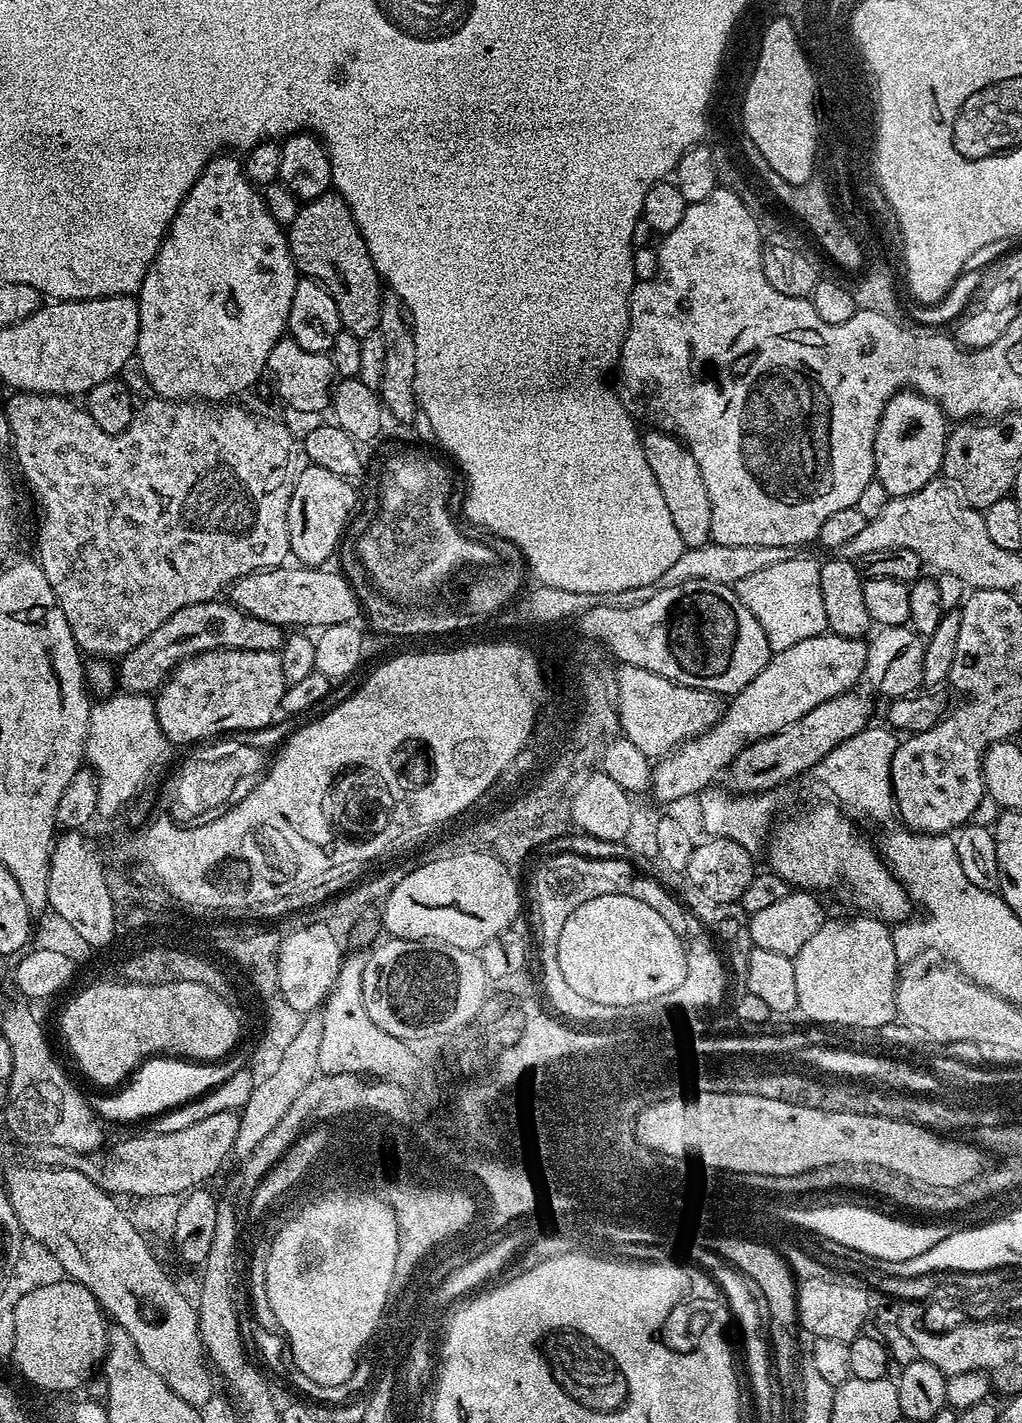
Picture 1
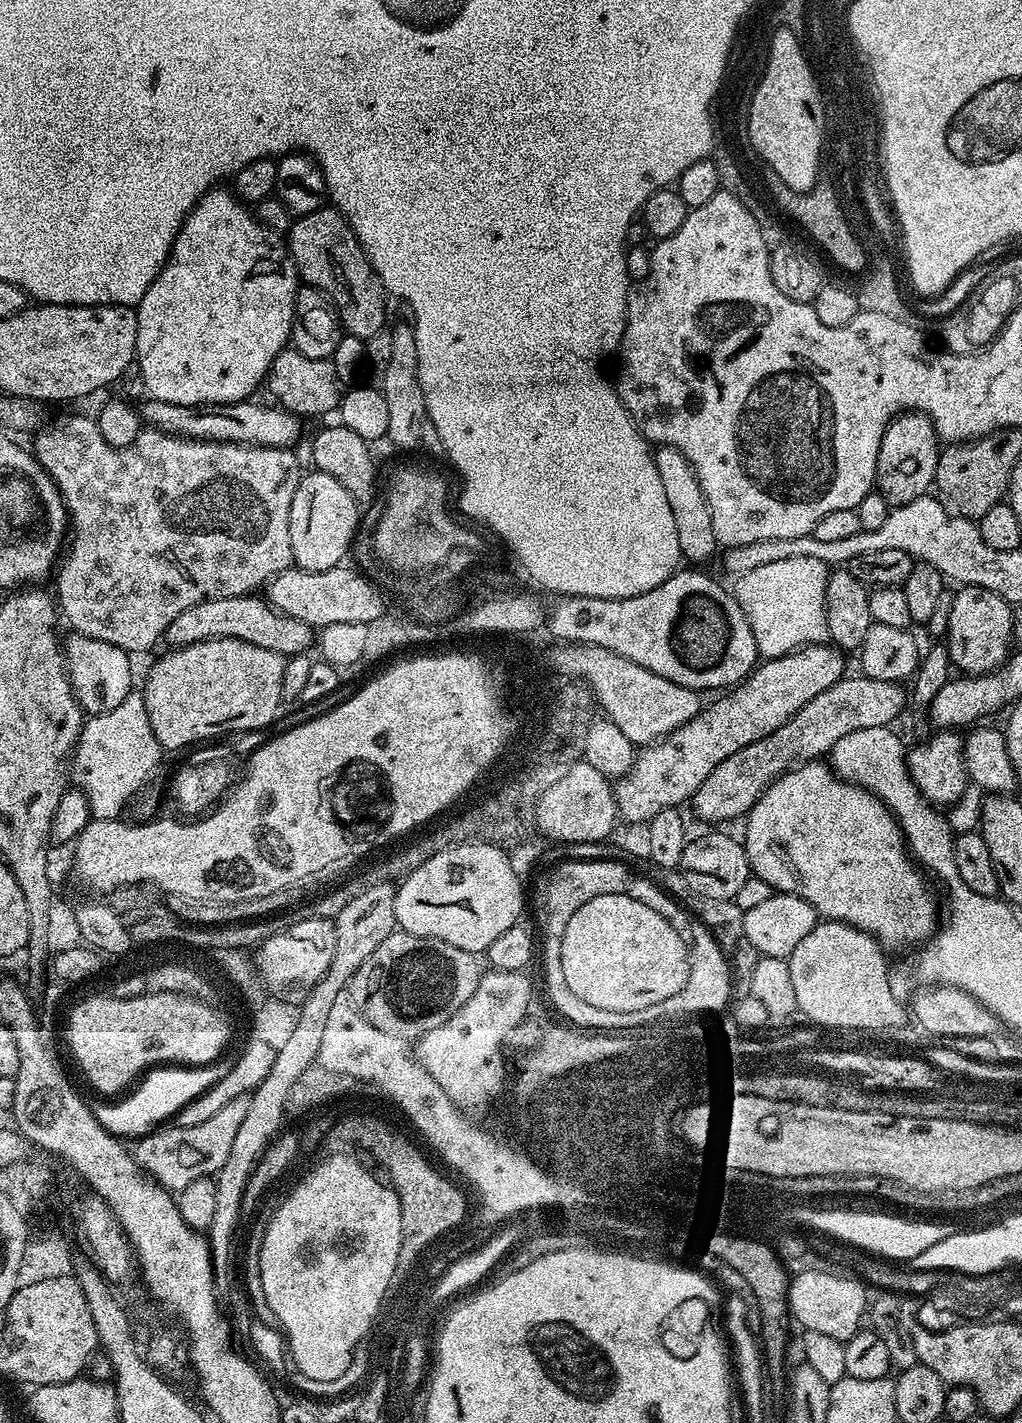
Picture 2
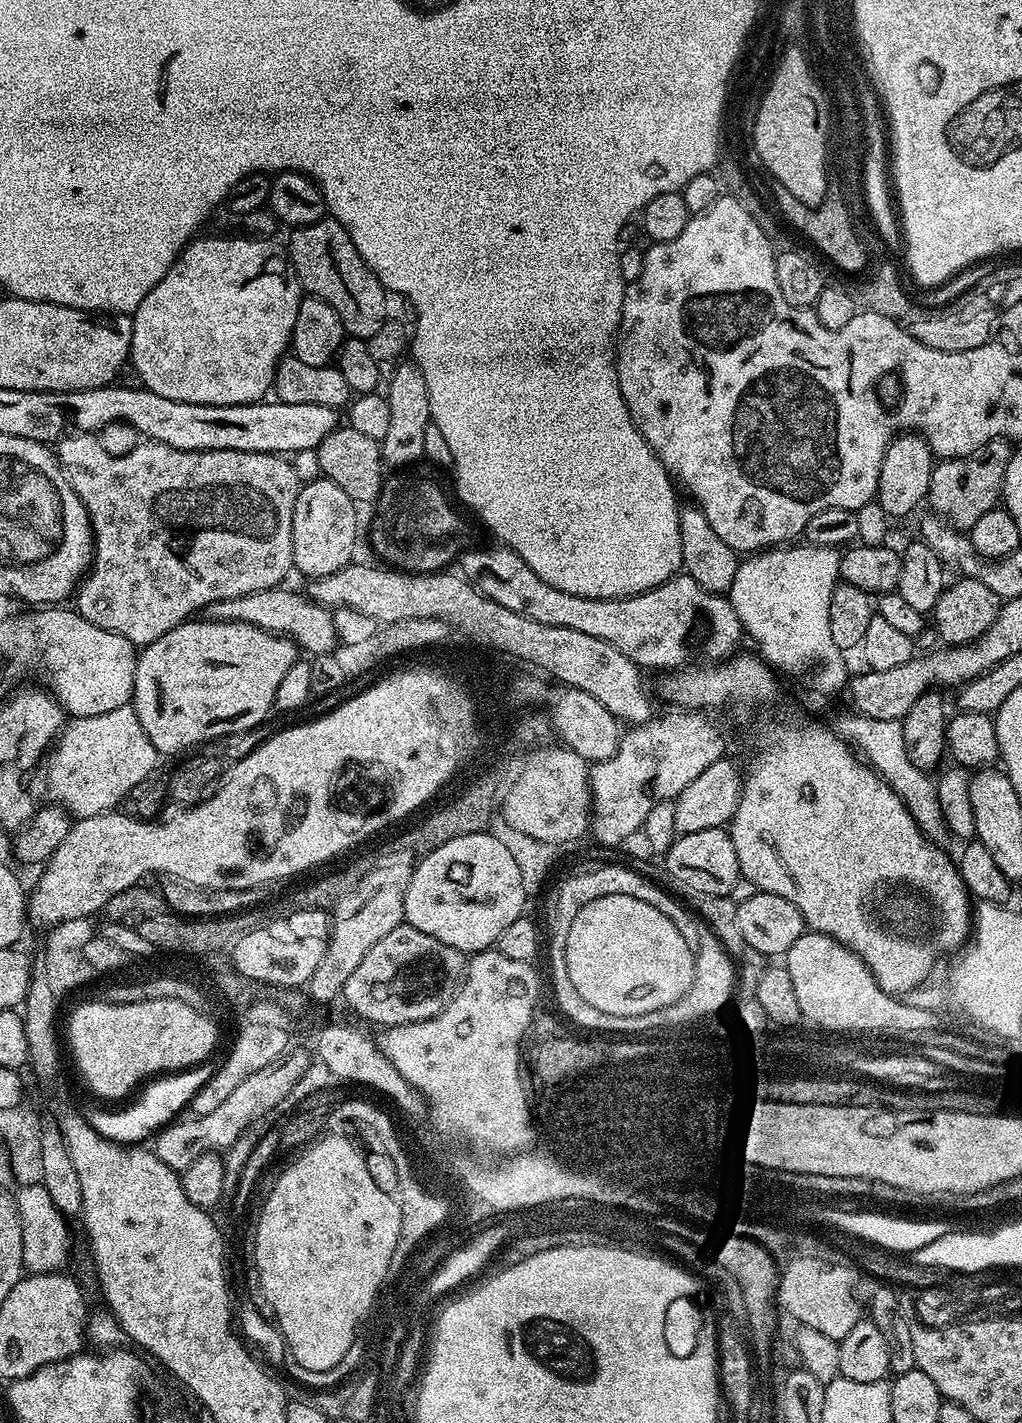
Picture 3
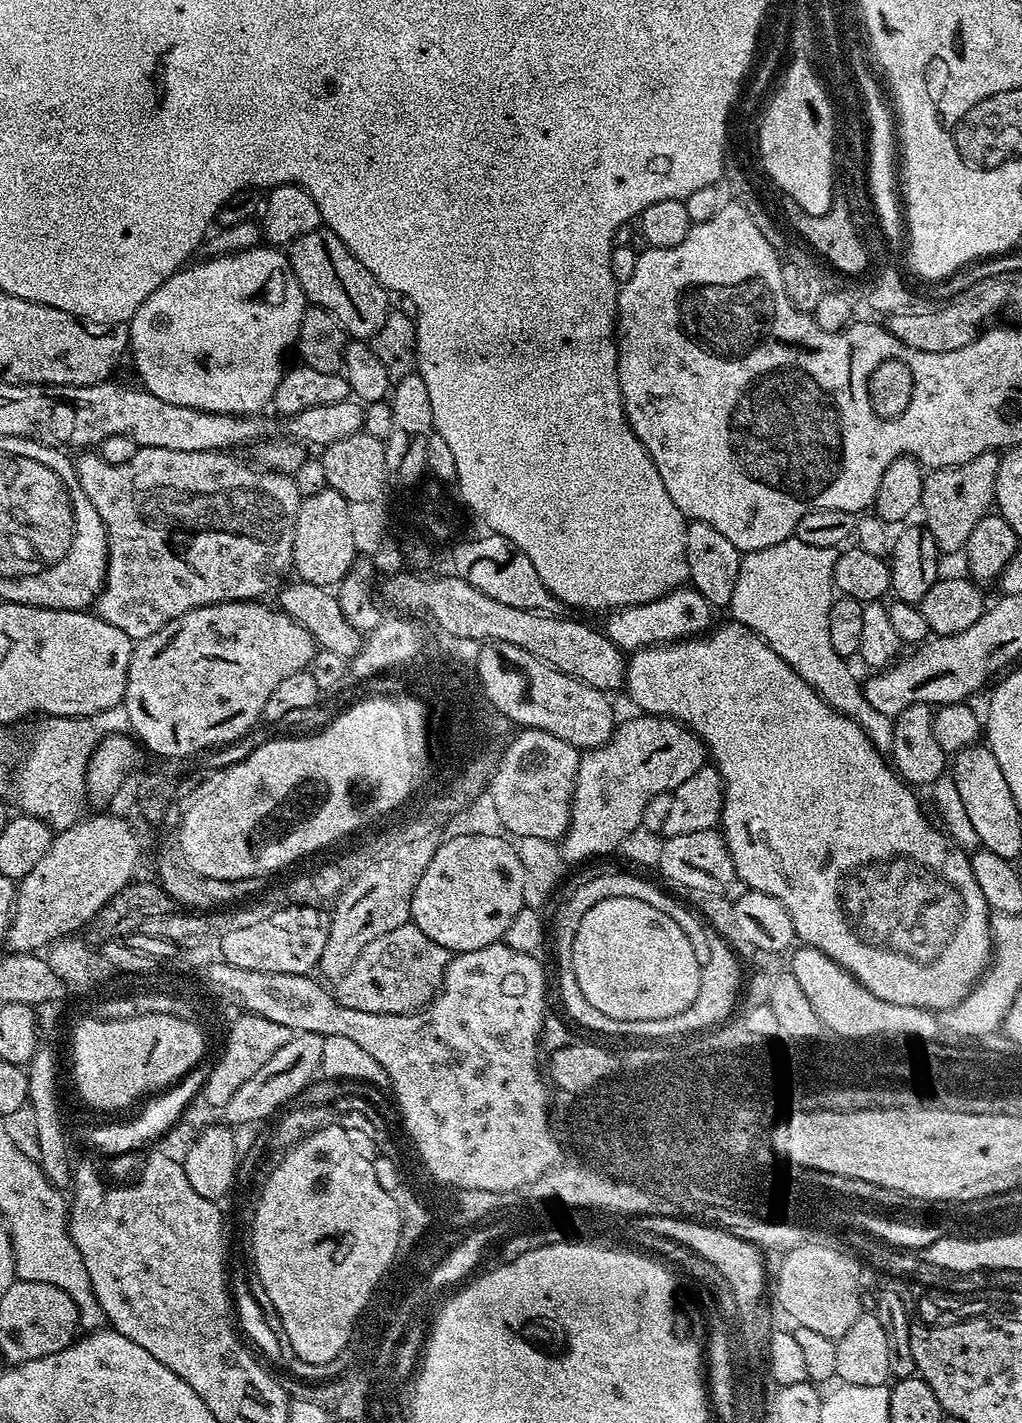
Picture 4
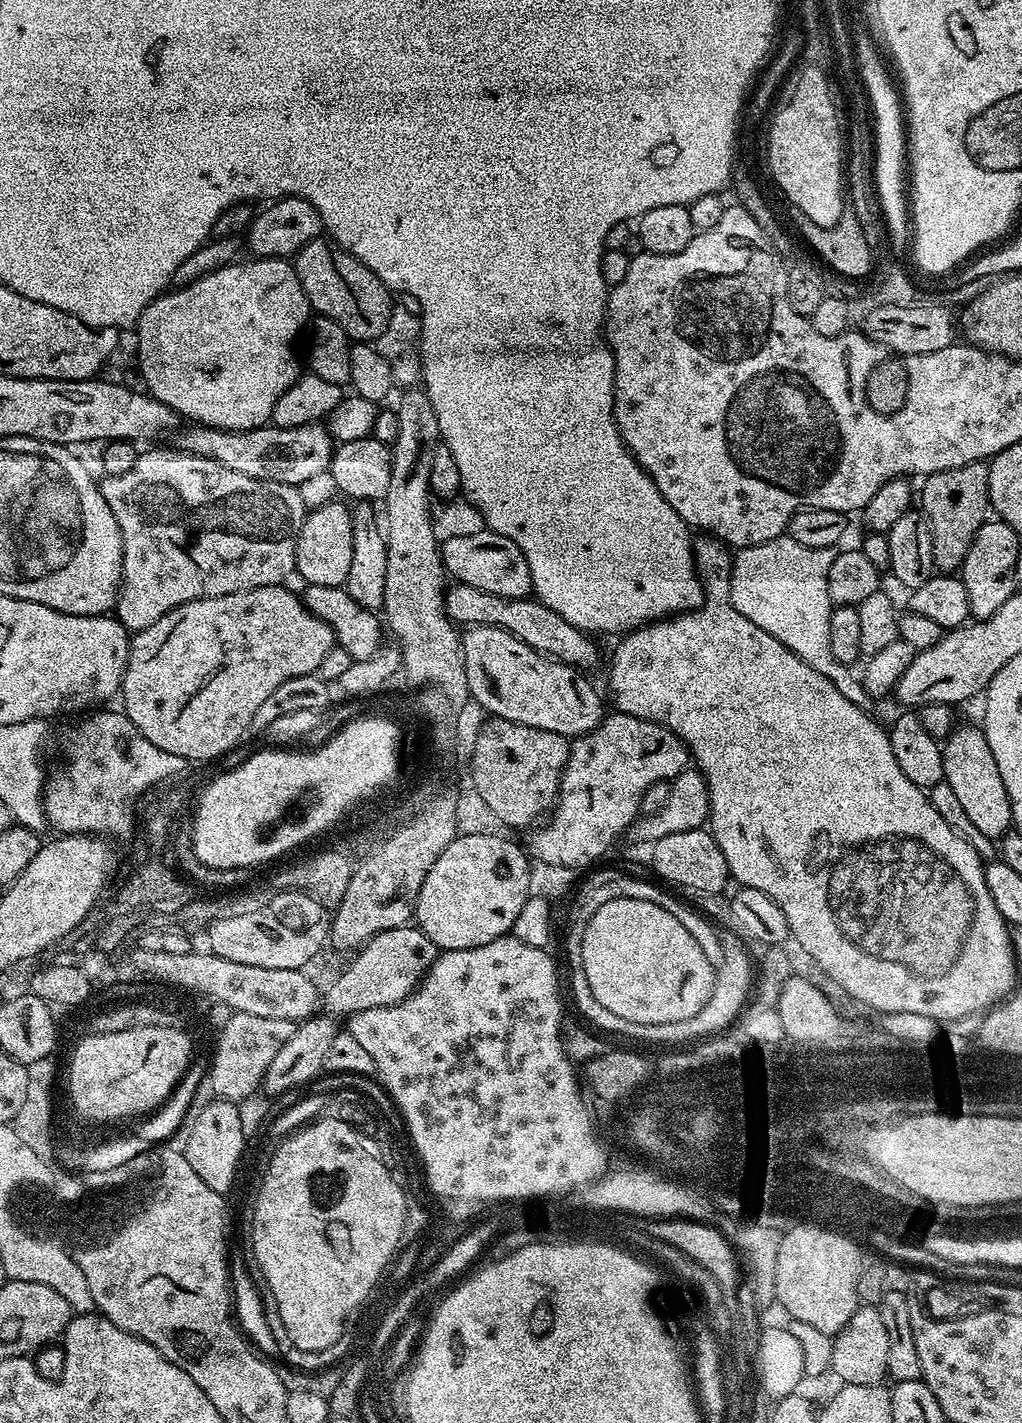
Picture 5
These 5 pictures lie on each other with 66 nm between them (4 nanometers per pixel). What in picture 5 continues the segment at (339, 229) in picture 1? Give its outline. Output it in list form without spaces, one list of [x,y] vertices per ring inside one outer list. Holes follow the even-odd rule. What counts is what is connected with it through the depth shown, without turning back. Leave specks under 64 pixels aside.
[[[321,238],[306,242],[306,246],[296,252],[294,267],[309,309],[326,318],[334,318],[334,322],[338,322],[338,326],[342,326],[353,341],[374,342],[382,330],[386,330],[386,322],[390,322],[394,307],[393,293],[335,240]]]

